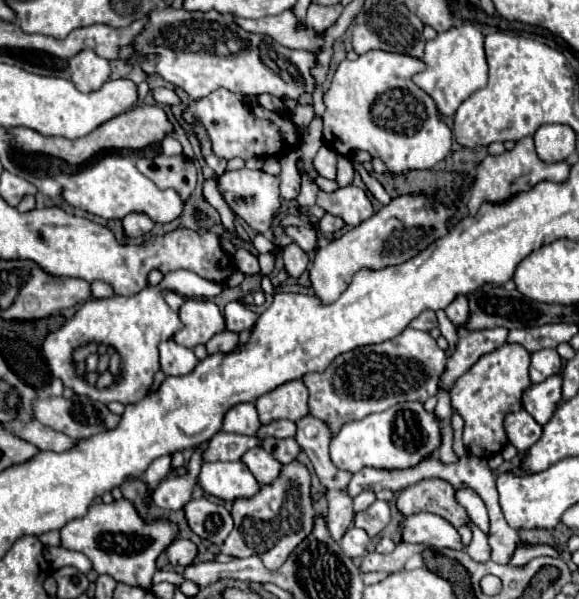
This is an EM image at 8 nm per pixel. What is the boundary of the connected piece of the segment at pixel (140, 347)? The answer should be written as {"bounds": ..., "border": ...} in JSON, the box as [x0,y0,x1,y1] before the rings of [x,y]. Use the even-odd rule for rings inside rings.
{"bounds":[42,287,181,405],"border":[[[145,287],[131,297],[109,297],[109,299],[89,299],[85,301],[77,313],[55,333],[49,333],[43,341],[42,352],[53,377],[61,379],[65,387],[71,387],[77,395],[87,395],[101,403],[121,401],[125,405],[141,401],[153,383],[153,375],[159,371],[159,353],[157,345],[161,341],[171,339],[181,329],[179,315],[171,311],[165,303],[159,287]],[[85,343],[105,343],[113,347],[121,357],[121,371],[115,381],[99,389],[95,385],[87,385],[83,377],[75,373],[73,351]]]}

